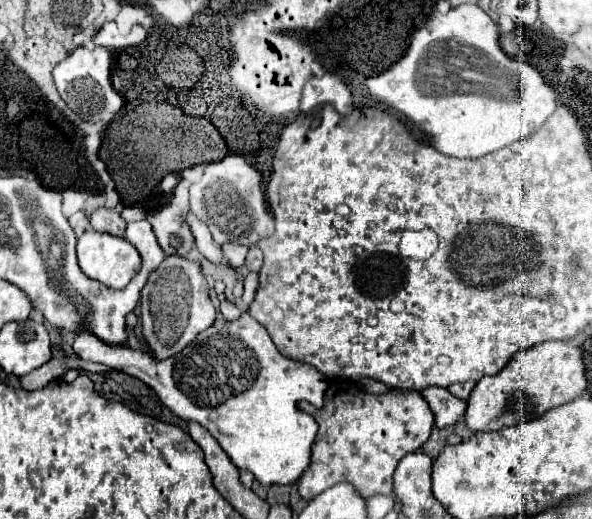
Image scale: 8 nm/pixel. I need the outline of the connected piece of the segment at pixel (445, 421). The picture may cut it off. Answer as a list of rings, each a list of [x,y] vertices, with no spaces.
[[[427,388],[421,392],[423,398],[427,400],[433,416],[435,416],[435,426],[437,428],[447,428],[453,426],[467,410],[465,400],[453,396],[447,388]]]

